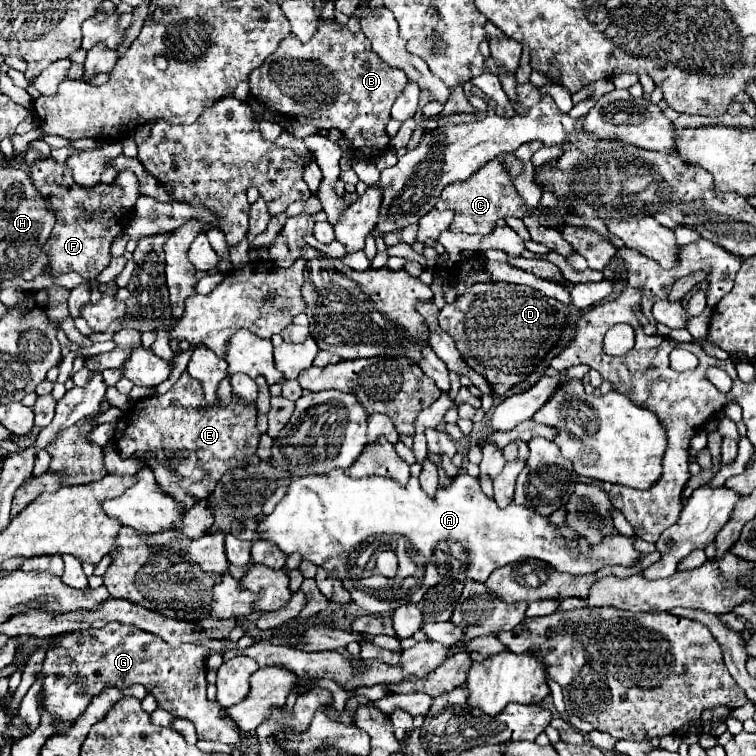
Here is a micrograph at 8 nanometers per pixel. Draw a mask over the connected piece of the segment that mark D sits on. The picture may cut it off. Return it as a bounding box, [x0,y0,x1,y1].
[439,282,573,396]

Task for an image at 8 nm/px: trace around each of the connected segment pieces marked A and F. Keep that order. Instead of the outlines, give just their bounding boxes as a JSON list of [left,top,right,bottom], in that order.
[[257,470,641,614],[29,158,139,282]]

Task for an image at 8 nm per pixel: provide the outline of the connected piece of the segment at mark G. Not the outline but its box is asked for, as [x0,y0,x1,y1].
[37,622,239,746]

